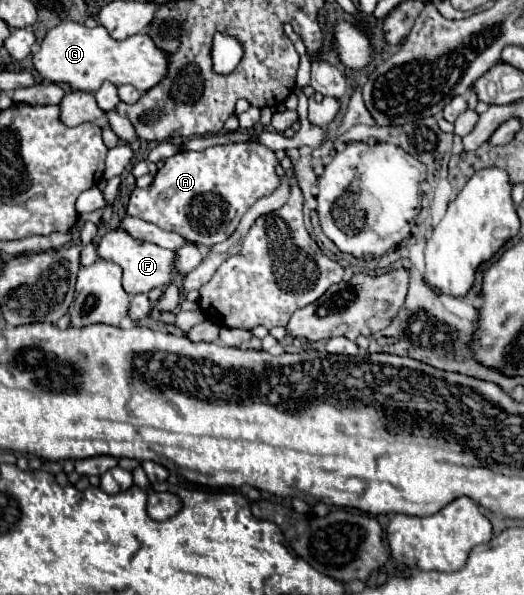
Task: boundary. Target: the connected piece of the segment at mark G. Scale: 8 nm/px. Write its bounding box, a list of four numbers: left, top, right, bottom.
[34,21,168,93]

